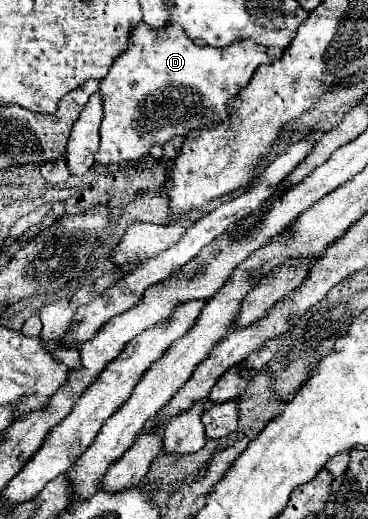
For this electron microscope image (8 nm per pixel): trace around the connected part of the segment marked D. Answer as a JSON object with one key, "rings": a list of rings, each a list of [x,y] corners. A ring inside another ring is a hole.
{"rings":[[[140,22],[138,26],[132,26],[126,50],[112,62],[108,76],[100,80],[98,94],[102,96],[104,118],[100,122],[100,148],[96,152],[96,160],[102,164],[138,160],[146,156],[154,144],[164,144],[174,136],[188,136],[190,130],[218,122],[226,114],[226,102],[246,86],[254,70],[262,64],[262,58],[268,58],[266,48],[252,40],[212,48],[196,46],[180,24],[150,28],[148,24]]]}

